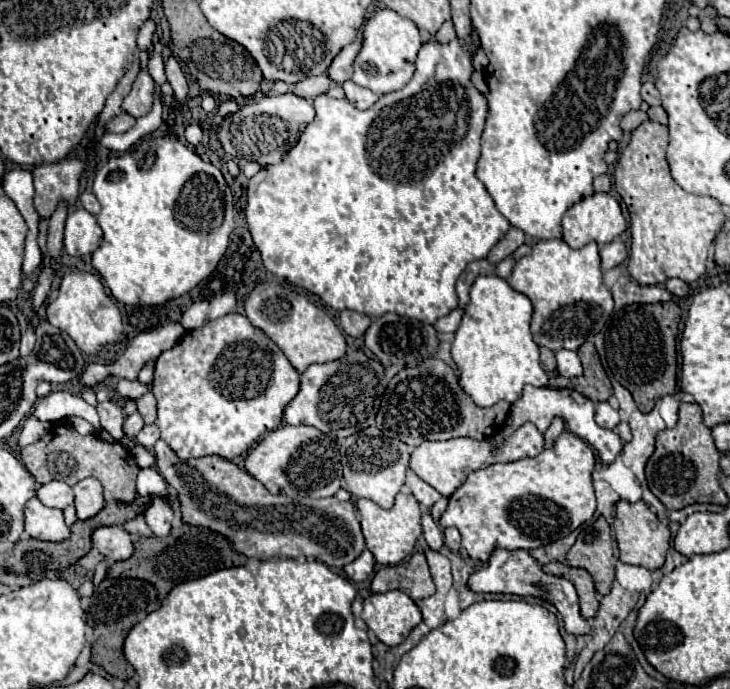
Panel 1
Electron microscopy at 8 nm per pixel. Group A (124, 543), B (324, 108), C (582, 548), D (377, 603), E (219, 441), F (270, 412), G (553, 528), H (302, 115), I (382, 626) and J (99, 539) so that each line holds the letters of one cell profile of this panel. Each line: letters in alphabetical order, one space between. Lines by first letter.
A J
B
C
D I
E F
G
H

